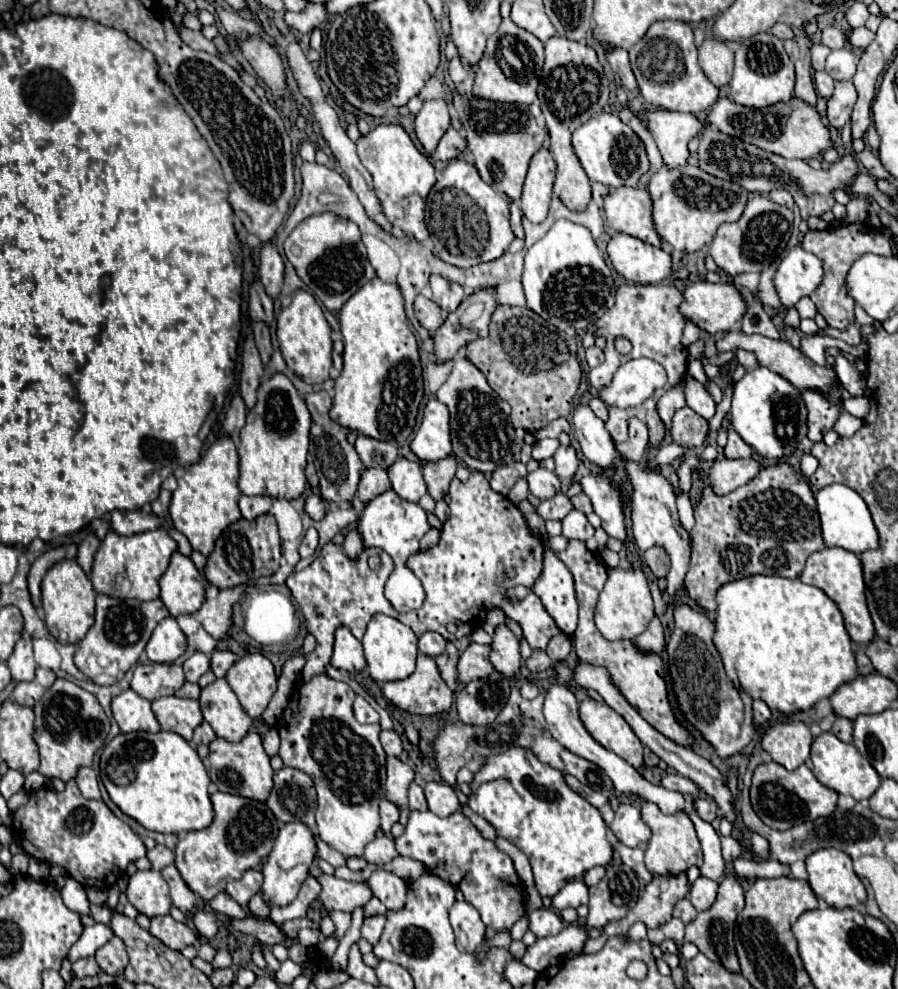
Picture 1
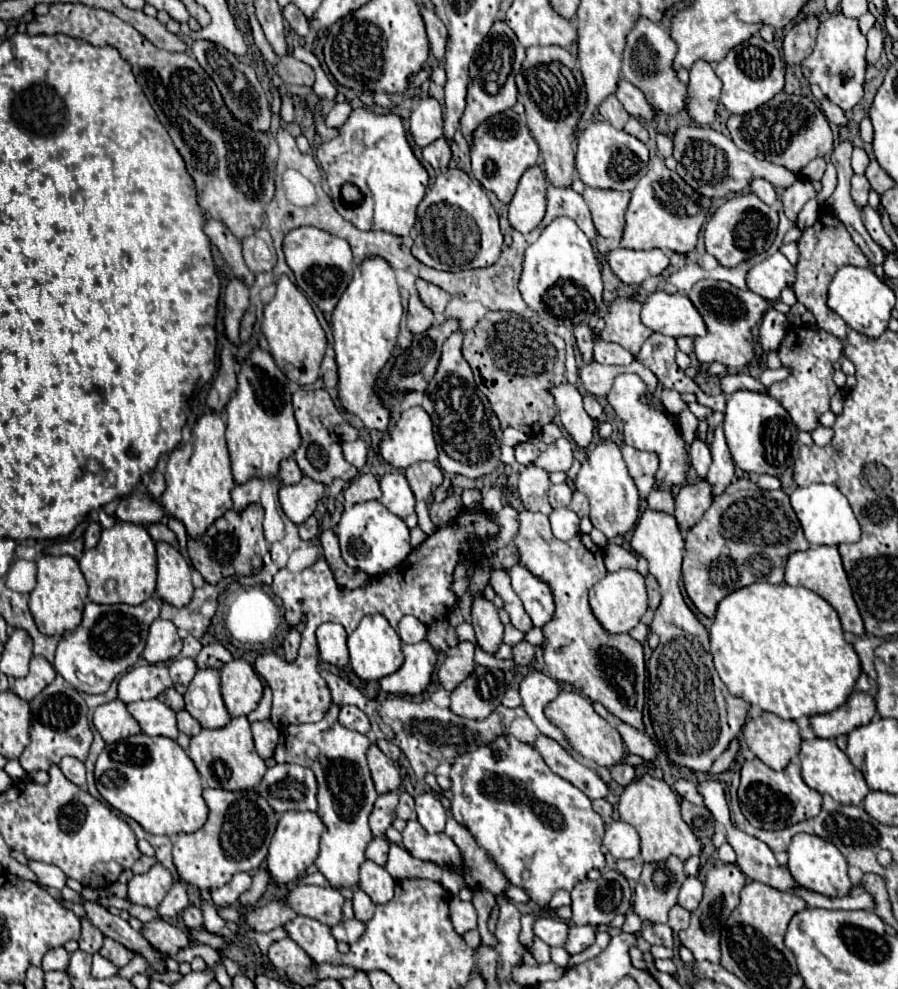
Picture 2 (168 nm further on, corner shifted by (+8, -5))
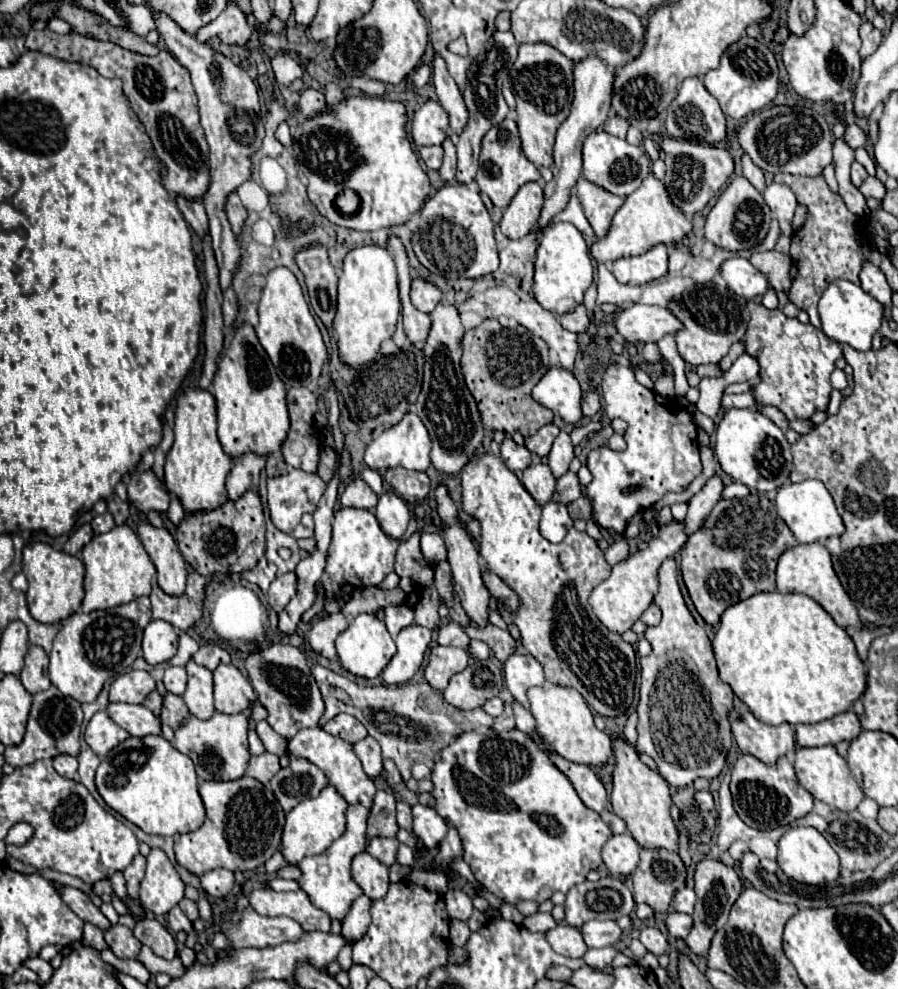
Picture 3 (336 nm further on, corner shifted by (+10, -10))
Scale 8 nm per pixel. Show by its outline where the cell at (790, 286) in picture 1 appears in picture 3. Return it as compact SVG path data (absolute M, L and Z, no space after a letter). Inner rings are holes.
M734 256L728 258L720 264L720 276L724 278L724 282L728 284L728 288L738 294L744 296L746 300L764 294L768 290L768 280L762 272L758 272L746 258L742 256Z

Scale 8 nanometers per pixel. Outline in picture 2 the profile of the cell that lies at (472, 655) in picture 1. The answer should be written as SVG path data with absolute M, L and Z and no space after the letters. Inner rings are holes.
M458 643L446 653L446 661L438 671L440 685L446 691L454 691L474 671L474 643Z

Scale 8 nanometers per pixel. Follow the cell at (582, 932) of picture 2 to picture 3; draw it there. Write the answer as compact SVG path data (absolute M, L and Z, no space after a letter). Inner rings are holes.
M590 920L582 926L582 934L590 948L602 948L614 946L620 940L622 930L614 920Z

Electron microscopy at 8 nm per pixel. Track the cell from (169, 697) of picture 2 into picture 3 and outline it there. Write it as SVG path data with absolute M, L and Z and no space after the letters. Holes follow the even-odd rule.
M154 690L154 692L150 692L150 694L146 696L146 700L144 700L142 704L144 704L148 710L152 710L152 712L158 716L158 712L162 710L162 696L160 696L160 694Z

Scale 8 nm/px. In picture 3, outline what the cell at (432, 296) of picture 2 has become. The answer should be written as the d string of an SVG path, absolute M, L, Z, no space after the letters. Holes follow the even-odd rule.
M412 280L412 290L410 290L410 300L420 312L432 312L436 304L442 300L442 292L426 282L426 280Z

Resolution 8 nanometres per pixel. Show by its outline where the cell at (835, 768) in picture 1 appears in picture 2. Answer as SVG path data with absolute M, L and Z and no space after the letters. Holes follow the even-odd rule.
M810 739L802 741L800 749L800 761L802 761L802 775L804 783L812 787L814 791L820 791L822 795L830 795L834 801L844 803L844 805L860 805L862 799L868 795L868 785L864 783L862 771L852 767L850 759L846 757L844 751L838 749L834 739Z

